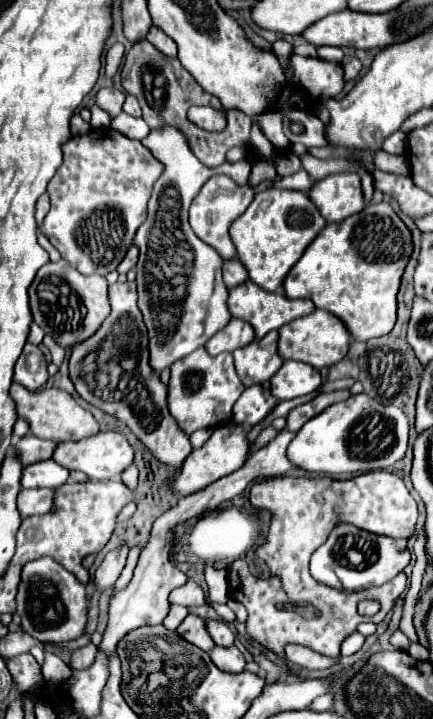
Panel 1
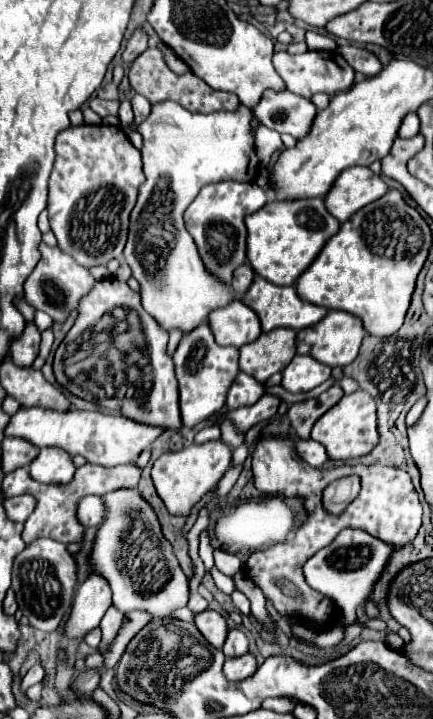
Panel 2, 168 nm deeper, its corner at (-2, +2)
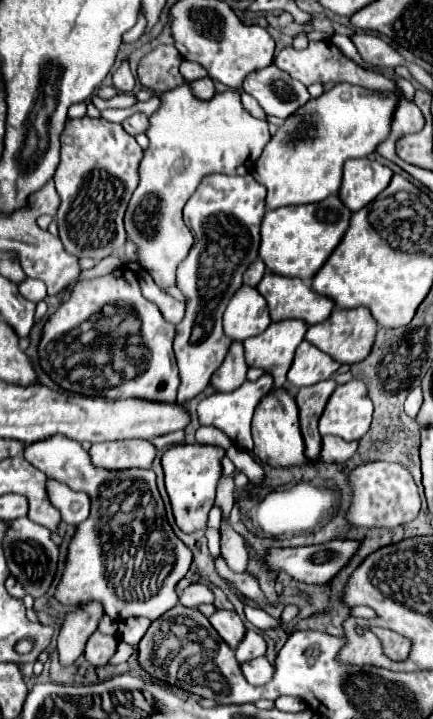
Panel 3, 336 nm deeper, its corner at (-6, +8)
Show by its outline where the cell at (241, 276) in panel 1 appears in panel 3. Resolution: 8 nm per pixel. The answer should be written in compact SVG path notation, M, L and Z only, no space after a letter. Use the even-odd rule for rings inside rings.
M257 258L257 260L245 270L245 274L243 274L243 284L247 284L247 286L257 286L257 282L263 278L263 274L265 274L265 264L263 264L261 258Z

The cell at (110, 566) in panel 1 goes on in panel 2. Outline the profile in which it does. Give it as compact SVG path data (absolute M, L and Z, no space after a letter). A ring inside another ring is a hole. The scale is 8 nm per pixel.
M91 574L75 592L71 614L65 622L67 638L85 638L93 628L99 626L103 614L111 606L111 590L103 578Z

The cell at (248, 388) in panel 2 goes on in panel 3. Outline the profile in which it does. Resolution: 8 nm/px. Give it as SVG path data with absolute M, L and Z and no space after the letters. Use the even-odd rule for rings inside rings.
M233 342L227 360L221 364L219 372L211 378L211 386L219 392L233 392L247 380L247 364L243 358L243 344Z

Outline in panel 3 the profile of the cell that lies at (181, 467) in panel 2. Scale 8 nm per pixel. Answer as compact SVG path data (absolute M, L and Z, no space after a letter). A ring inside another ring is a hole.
M173 444L161 456L161 466L165 472L165 488L173 506L173 516L177 526L191 534L195 530L203 530L207 524L207 512L215 500L215 488L221 478L221 460L225 450L219 446L207 444Z

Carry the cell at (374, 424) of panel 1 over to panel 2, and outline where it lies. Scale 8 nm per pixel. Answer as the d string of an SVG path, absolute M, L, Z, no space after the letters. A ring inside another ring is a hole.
M365 390L345 394L327 414L323 414L315 422L311 430L311 438L321 442L327 448L327 454L331 460L345 460L345 458L357 458L357 456L369 454L379 442L375 410L377 410L375 400Z

